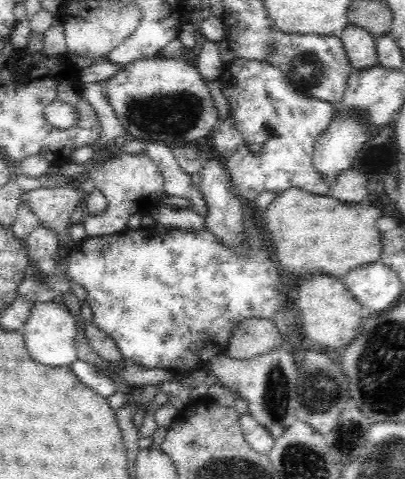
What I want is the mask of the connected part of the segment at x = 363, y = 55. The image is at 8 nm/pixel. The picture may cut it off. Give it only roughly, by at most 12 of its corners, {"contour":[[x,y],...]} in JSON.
{"contour":[[347,24],[339,40],[353,70],[377,60],[377,38]]}

